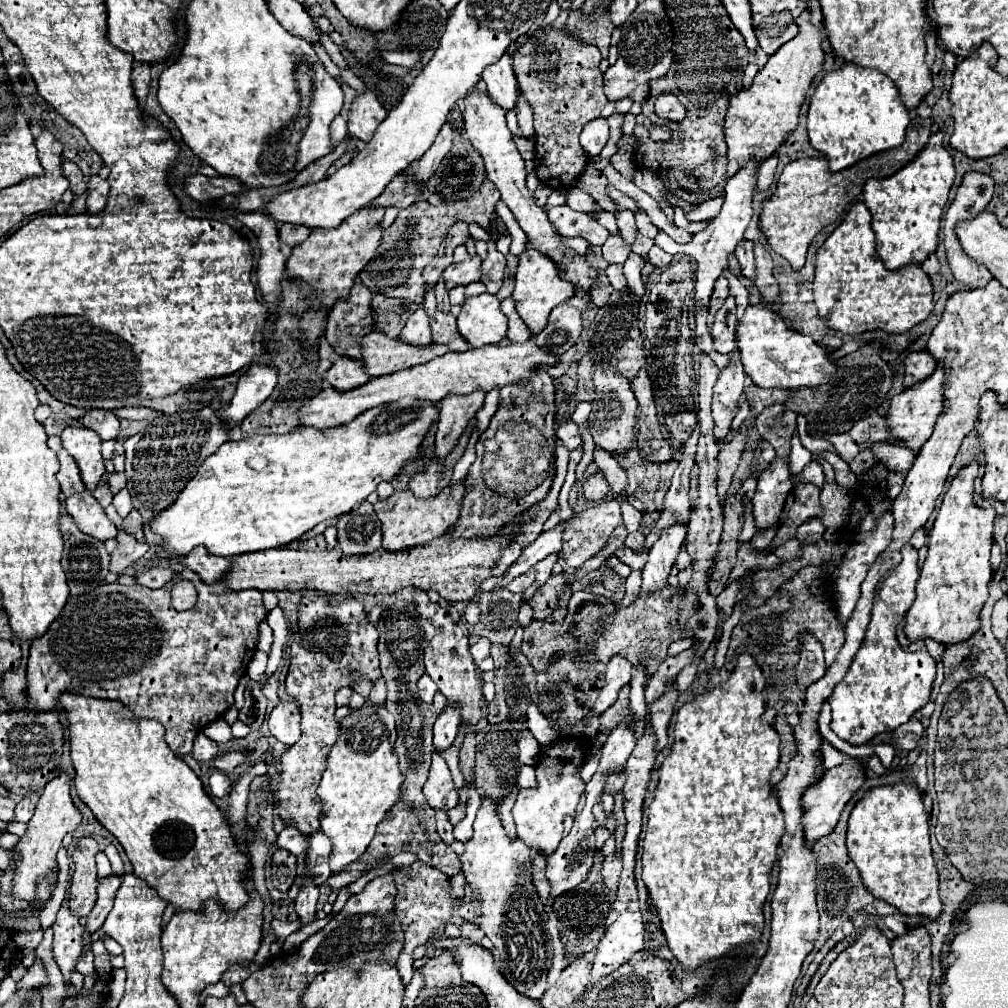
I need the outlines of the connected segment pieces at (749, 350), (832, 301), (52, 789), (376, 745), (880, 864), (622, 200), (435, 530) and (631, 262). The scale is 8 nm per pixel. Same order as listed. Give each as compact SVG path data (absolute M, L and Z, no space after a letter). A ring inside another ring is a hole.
M763 304L747 306L737 324L737 346L741 350L745 374L761 388L795 390L801 386L819 386L837 374L837 360L831 356L831 350L813 342L811 336L787 326L777 312Z
M863 202L851 206L843 222L817 250L813 294L819 316L833 330L843 334L861 334L881 328L901 334L923 322L933 310L933 286L923 268L915 262L899 270L887 270L875 250L871 230L871 212Z
M65 770L57 778L47 782L47 786L37 802L37 808L33 812L33 818L27 822L27 832L17 842L17 848L15 848L17 872L13 878L13 894L17 898L33 902L33 890L35 890L37 878L41 878L41 874L49 874L49 870L53 870L53 866L57 866L55 854L61 848L63 836L67 832L75 830L81 822L81 812L73 804L69 790L71 790L71 778Z
M367 700L363 708L353 710L349 716L345 716L341 720L341 734L337 738L337 742L333 744L333 750L327 756L327 768L323 772L321 784L317 788L317 794L321 798L321 832L331 840L333 844L333 852L329 854L329 868L331 872L341 872L347 864L355 862L369 846L369 842L375 836L375 828L377 824L385 818L385 812L393 806L393 802L397 802L399 798L399 788L403 782L403 774L399 772L399 764L397 764L397 754L393 752L393 744L395 744L395 720L389 714L389 710L385 706L371 706L371 702Z
M901 780L897 784L871 788L851 810L847 828L847 850L873 896L887 900L901 914L925 914L929 918L937 918L937 914L941 912L941 900L937 890L937 866L931 856L929 844L929 814L923 806L921 792L915 782Z
M607 186L607 194L621 206L621 208L627 208L627 210L631 210L633 214L637 214L637 204L635 204L635 200L631 200L629 196L625 196L625 194L621 194L619 190L615 190L615 188L611 188L611 186Z
M459 480L457 484L445 486L437 496L433 498L415 498L409 490L399 490L393 492L387 500L377 500L375 512L381 520L381 530L383 530L383 546L385 550L403 550L411 546L425 544L445 530L453 528L457 524L459 512L461 512L461 502L465 496L465 484Z
M631 252L631 254L627 256L625 268L623 268L625 278L627 278L627 282L629 282L629 288L631 288L637 296L643 296L643 282L641 282L641 268L643 268L643 264L645 264L645 260L643 260L641 256L637 256L637 254Z

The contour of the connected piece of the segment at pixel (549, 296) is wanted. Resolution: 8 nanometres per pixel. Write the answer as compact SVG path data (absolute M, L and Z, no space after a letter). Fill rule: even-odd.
M527 246L527 250L519 256L519 268L515 274L513 298L517 304L517 312L523 318L523 322L529 326L531 334L539 334L547 322L549 312L575 294L575 288L571 286L571 282L561 278L557 270L559 270L557 262L553 262L547 254L541 254L539 250L535 250L531 246Z

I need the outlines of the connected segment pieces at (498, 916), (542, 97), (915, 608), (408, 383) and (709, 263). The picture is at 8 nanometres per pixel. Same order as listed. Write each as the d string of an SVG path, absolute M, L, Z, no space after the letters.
M491 796L481 798L481 806L473 824L473 836L463 842L463 846L463 872L471 888L479 888L483 906L479 912L459 908L459 916L469 922L477 922L485 936L493 942L495 950L499 952L499 970L505 980L527 998L539 1000L547 986L553 944L547 928L549 914L545 912L545 904L539 900L531 880L533 848L527 846L519 836L511 838L505 832L499 816L499 802L495 802Z
M537 28L513 52L513 70L519 94L533 108L535 118L535 172L553 190L569 192L587 166L587 154L579 144L583 126L597 118L607 104L603 94L603 74L599 70L601 52L565 28Z
M973 460L959 470L943 496L939 514L929 532L929 552L921 566L921 578L915 590L915 602L905 614L905 634L909 640L935 638L941 644L953 644L979 630L979 610L989 596L991 582L991 544L995 510L979 508L973 502L973 482L979 462Z
M527 340L523 344L489 344L481 348L473 348L467 352L447 352L445 356L437 356L425 364L413 366L409 370L399 370L381 378L371 378L365 386L357 386L353 390L341 392L333 390L331 386L319 392L315 398L311 398L301 410L299 410L299 420L305 426L315 426L315 428L329 428L329 426L339 426L345 422L351 422L355 416L361 412L381 406L385 402L395 402L405 396L421 398L421 400L443 400L447 394L469 394L477 388L489 392L491 388L503 388L505 384L521 382L531 376L531 372L543 364L555 364L557 358L535 346L533 340Z
M751 158L735 176L729 178L729 182L725 186L725 202L723 202L721 212L713 218L713 222L709 224L707 230L695 234L690 242L686 244L676 243L663 231L660 231L654 238L654 244L665 252L671 255L683 253L697 262L695 300L699 300L701 304L709 304L713 284L721 276L721 270L727 266L727 254L731 254L735 250L737 242L743 238L745 228L749 226L749 220L753 216L753 192L755 192L755 186L757 186L757 170L759 170L759 162Z

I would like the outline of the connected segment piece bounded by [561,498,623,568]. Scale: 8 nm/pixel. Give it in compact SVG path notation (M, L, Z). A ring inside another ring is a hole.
M611 498L605 502L599 502L597 506L591 506L579 514L575 514L575 522L565 530L565 542L563 542L563 550L561 556L565 558L565 562L573 568L579 568L581 564L585 564L589 558L593 558L597 552L601 552L611 536L611 532L619 526L619 510L621 510L621 498Z

